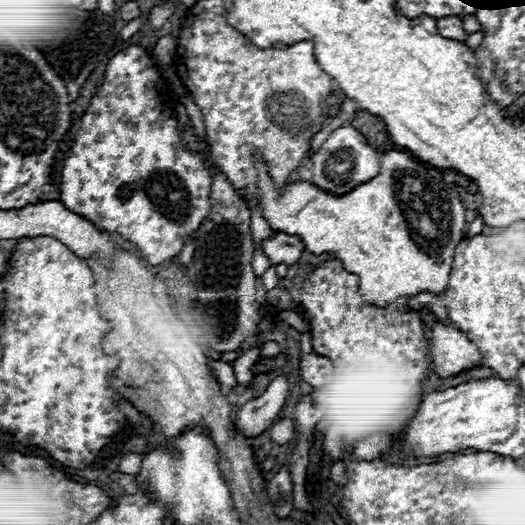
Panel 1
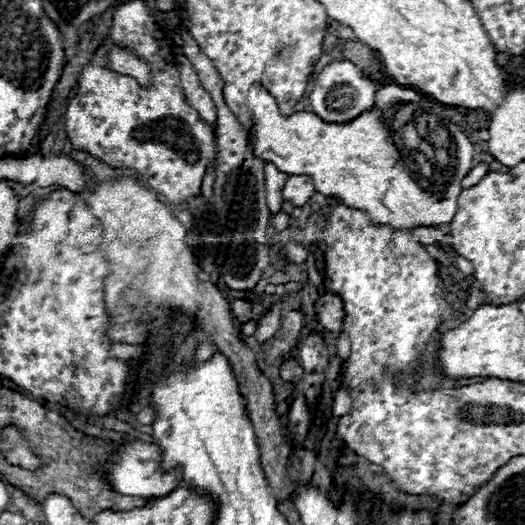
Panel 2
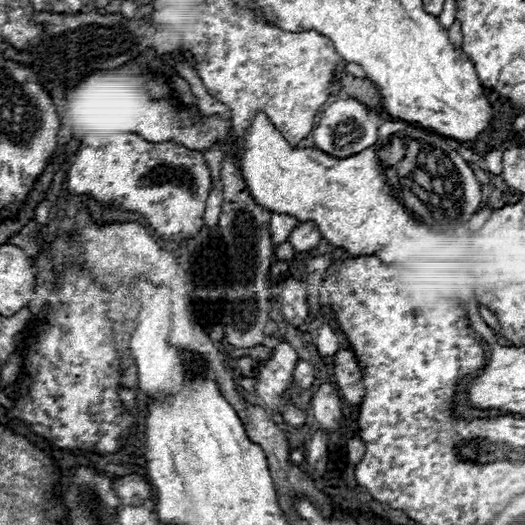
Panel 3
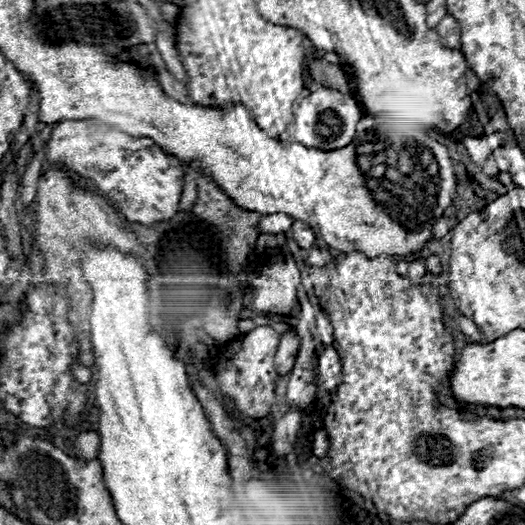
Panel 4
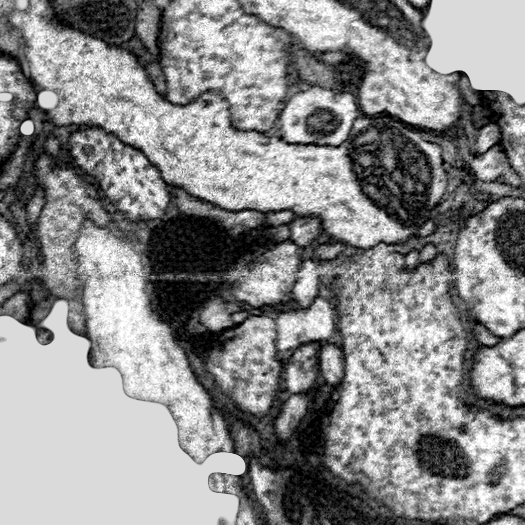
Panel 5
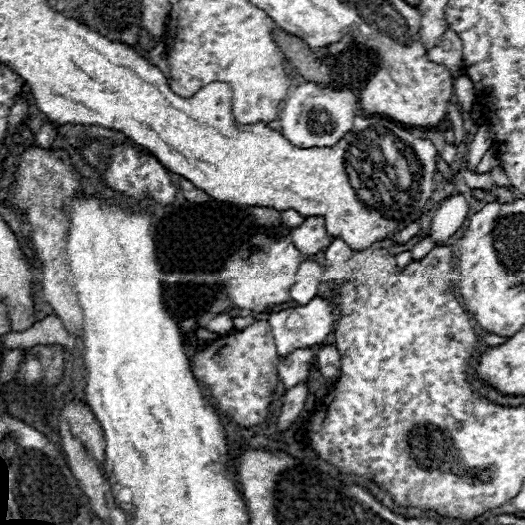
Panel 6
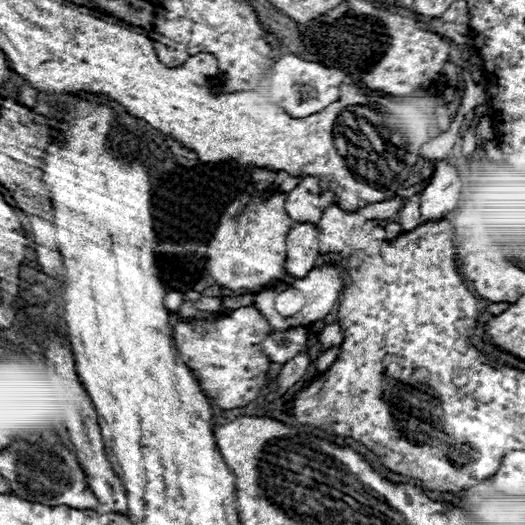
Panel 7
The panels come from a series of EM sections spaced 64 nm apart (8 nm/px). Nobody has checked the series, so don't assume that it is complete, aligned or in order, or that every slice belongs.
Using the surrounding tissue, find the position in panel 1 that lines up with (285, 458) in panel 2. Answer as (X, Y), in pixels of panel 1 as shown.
(271, 516)

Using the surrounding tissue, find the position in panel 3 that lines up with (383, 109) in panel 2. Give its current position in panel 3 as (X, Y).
(388, 148)

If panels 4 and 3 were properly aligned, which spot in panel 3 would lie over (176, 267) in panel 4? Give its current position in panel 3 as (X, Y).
(204, 279)

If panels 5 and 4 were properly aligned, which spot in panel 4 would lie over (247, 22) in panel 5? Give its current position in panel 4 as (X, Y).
(263, 21)

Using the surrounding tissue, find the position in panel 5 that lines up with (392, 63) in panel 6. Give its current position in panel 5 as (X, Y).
(394, 63)

